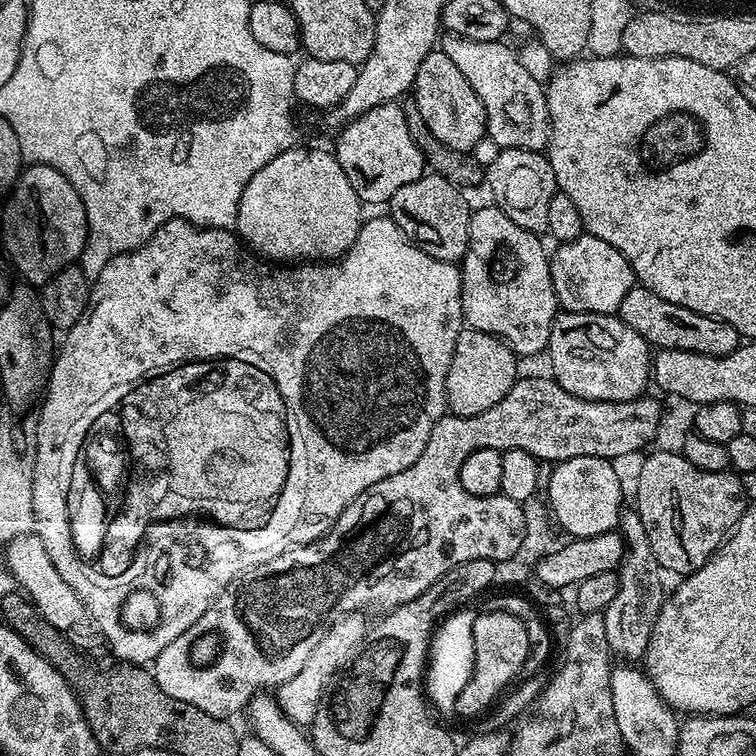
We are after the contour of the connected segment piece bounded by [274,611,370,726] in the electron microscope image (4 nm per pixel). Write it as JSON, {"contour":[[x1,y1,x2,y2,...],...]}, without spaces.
{"contour":[[363,611,351,612,349,616,343,616,334,626,330,626,330,630,326,630,326,638,322,638,322,642,318,642,318,646,314,646,310,658,302,665,302,670,298,670,298,674,294,674,294,678,290,678,285,684,276,685,274,689,276,701,282,710,282,714,286,714,286,718,290,718,290,722,297,726,311,725,314,714,318,714,318,706,322,702,324,693,329,691,333,681,355,660,357,652,364,646,364,641,369,639,370,624,364,621,364,615]]}

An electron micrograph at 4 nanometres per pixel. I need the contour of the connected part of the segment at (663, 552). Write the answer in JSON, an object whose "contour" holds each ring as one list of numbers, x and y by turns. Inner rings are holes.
{"contour":[[649,451,640,464,640,473,636,476,636,504,634,510,642,518,642,526,646,526,646,538,650,538,650,546,654,549,654,558,658,558,661,569,665,573,677,572,677,577,689,576,697,572,720,545,728,539,736,523,742,518,746,507,745,481,735,471,710,472,698,470,679,451]]}

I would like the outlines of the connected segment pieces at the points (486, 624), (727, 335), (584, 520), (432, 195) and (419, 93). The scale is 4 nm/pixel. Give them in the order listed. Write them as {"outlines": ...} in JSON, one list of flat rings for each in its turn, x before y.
{"outlines":[[[481,611,474,622,473,670,462,694,458,695,455,715,483,717,505,695,506,689,516,680,515,676,525,671,527,657,525,621,512,612]],[[634,286,626,298,622,298,618,315,630,330,638,330,644,341,657,349,677,348,707,356,725,356,738,346,738,333,725,320,686,310,686,306,674,306,674,302,666,302,666,298,658,298,658,294,639,286]],[[575,456,569,460,561,460,551,469,547,488,546,504,554,517,555,523,561,524,572,538,590,538,598,534,613,531,619,525,620,513,625,511,624,484,620,481,617,465,606,458,597,456]],[[425,174,410,186,401,186,390,201,390,219,404,231,412,243,416,244,430,258,456,264,463,261,470,238,470,218,472,212,464,201,465,193,455,188,446,178,435,174]],[[442,50,431,52,422,66,418,66,414,99,418,111,422,113,422,122,430,126,430,134,434,134,438,142,446,142,446,146,459,152,471,153,478,142,485,139,488,130,486,110,478,94,474,94,474,86,466,82,462,70,458,70,458,66,454,66,454,62,450,62,450,58]]]}

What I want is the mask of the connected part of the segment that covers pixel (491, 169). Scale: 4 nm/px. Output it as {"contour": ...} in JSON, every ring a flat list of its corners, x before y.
{"contour":[[502,148,486,166,486,188,492,191,495,207,504,211,510,222,518,222,522,230,537,234,547,233,546,217,550,211,550,198,557,194,554,170,544,152,531,152,517,148]]}

